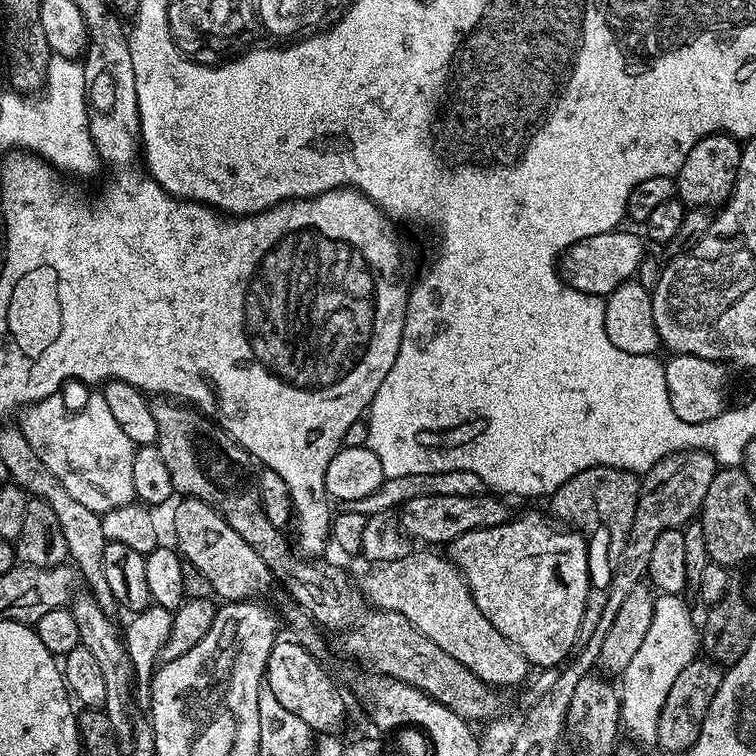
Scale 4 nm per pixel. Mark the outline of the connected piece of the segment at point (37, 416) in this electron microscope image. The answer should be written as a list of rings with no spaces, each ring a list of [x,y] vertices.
[[[102,394],[92,396],[77,412],[64,409],[63,395],[37,400],[19,413],[18,427],[34,454],[66,486],[66,490],[82,506],[98,513],[109,512],[136,500],[134,494],[134,454],[136,448],[118,427],[114,414],[106,407]]]

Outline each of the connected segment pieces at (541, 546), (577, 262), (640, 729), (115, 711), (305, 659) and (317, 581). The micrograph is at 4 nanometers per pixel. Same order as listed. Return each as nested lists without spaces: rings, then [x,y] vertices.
[[[528,512],[505,524],[470,530],[446,548],[478,602],[478,610],[490,618],[490,626],[540,670],[555,669],[573,655],[590,591],[588,544],[579,531],[564,528],[555,528],[546,517]]]
[[[624,231],[603,232],[597,236],[579,240],[574,246],[567,248],[558,261],[561,278],[574,290],[583,292],[585,296],[597,298],[606,298],[620,284],[633,279],[639,263],[646,255],[645,241],[639,235],[636,237],[634,233]]]
[[[660,594],[655,597],[654,618],[650,618],[650,630],[634,659],[630,661],[630,666],[626,666],[622,677],[624,688],[619,689],[622,728],[626,736],[628,732],[627,739],[640,746],[656,744],[658,718],[662,714],[666,694],[670,694],[670,686],[674,686],[678,674],[682,674],[682,670],[686,670],[686,666],[697,659],[698,649],[702,644],[697,621],[696,624],[692,621],[692,612],[684,599],[683,595]]]
[[[89,591],[82,592],[70,604],[74,614],[74,623],[78,626],[80,647],[90,650],[90,654],[94,654],[94,659],[97,660],[98,667],[102,670],[102,679],[106,685],[106,702],[103,710],[106,718],[110,718],[110,726],[114,726],[114,734],[121,749],[128,750],[132,747],[132,729],[134,727],[134,719],[132,720],[132,684],[134,685],[132,662],[127,656],[121,633],[118,628],[116,632],[115,626],[112,625],[113,617],[104,612],[102,606],[98,606],[98,602]]]
[[[277,639],[270,650],[266,689],[278,698],[291,713],[298,714],[316,734],[332,728],[344,716],[344,700],[336,693],[336,684],[328,672],[319,664],[313,653],[307,652],[295,639]]]
[[[160,398],[152,404],[158,426],[156,449],[170,470],[170,482],[181,497],[206,502],[266,562],[273,577],[284,579],[288,592],[317,625],[343,629],[353,619],[352,596],[344,576],[332,564],[320,558],[295,560],[288,553],[285,533],[268,521],[260,505],[260,493],[254,487],[254,461],[240,444],[235,444],[223,428],[191,406]]]

